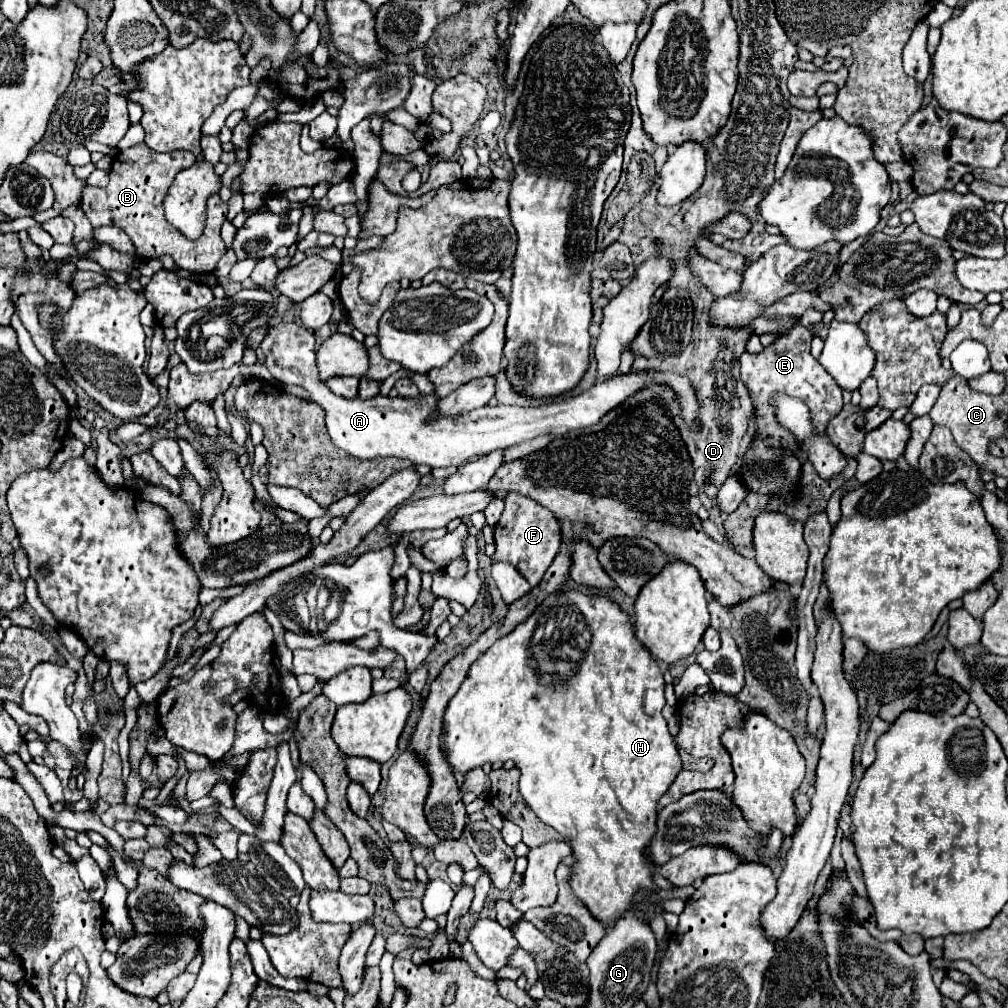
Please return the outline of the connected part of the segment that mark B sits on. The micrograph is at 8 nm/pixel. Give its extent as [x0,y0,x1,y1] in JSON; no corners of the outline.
[81,142,228,274]

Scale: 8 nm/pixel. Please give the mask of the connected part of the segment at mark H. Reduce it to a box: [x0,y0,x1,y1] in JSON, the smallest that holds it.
[441,590,683,928]

